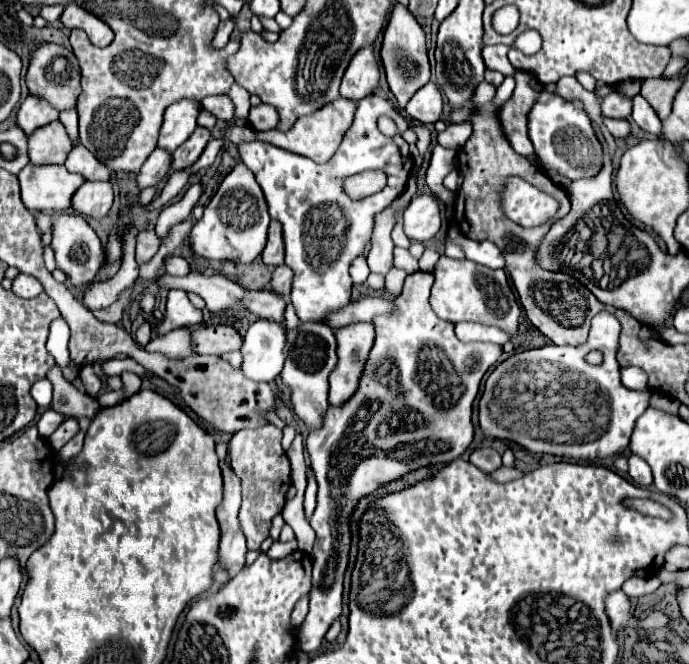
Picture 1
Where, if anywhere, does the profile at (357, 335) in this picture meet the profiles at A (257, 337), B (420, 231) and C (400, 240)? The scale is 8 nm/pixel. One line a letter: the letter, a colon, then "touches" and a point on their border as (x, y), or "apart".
A: apart
B: apart
C: apart

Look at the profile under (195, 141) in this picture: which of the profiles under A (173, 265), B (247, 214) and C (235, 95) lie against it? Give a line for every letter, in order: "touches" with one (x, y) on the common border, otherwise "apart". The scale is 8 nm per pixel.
A: apart
B: apart
C: apart

